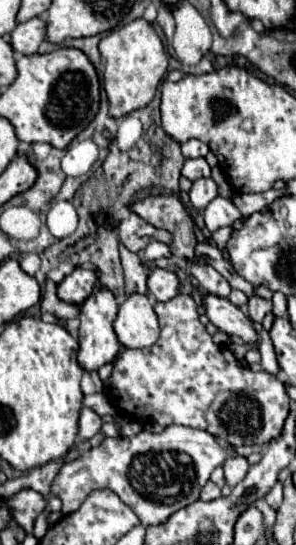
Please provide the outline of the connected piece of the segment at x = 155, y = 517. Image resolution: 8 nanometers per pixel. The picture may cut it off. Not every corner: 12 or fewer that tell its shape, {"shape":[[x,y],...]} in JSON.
{"shape":[[208,431],[104,439],[62,465],[70,515],[110,489],[144,527],[194,503],[238,457]]}

